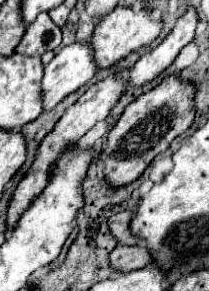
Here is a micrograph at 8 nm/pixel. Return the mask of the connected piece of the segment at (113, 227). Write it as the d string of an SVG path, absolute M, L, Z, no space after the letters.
M119 212L119 214L115 214L115 216L111 216L111 218L107 220L109 230L111 230L111 234L115 236L115 240L119 240L119 244L131 246L131 244L137 244L137 242L139 242L139 240L133 238L131 232L129 232L129 220L131 220L131 216L133 216L131 212Z

